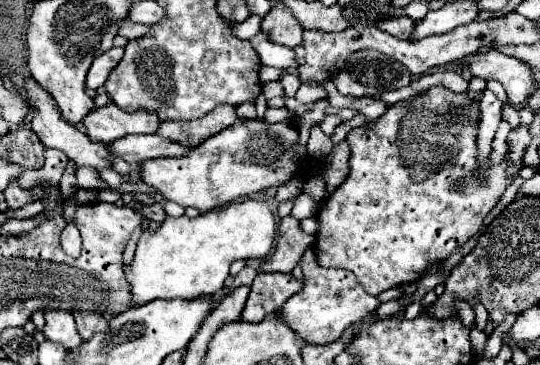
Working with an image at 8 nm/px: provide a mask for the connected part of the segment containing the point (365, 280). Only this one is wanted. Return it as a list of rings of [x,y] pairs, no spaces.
[[[431,87],[427,93],[417,95],[413,99],[407,101],[399,101],[395,105],[391,105],[387,109],[387,113],[375,121],[369,121],[369,129],[353,129],[347,135],[347,143],[351,147],[351,171],[349,177],[343,181],[343,185],[337,187],[337,191],[333,193],[333,197],[329,197],[321,211],[319,211],[319,223],[321,229],[317,233],[317,261],[321,267],[339,267],[339,269],[347,269],[351,273],[357,275],[357,281],[367,289],[369,295],[379,295],[385,289],[391,287],[399,287],[405,283],[413,283],[417,279],[421,279],[421,275],[425,275],[425,269],[435,263],[435,261],[445,261],[457,247],[461,247],[463,243],[467,243],[483,225],[483,219],[487,217],[487,213],[497,205],[499,197],[503,195],[503,191],[507,189],[507,185],[513,181],[507,177],[507,159],[497,165],[491,167],[491,161],[481,169],[475,171],[475,157],[477,157],[477,129],[479,129],[479,105],[475,101],[469,99],[467,93],[457,95],[451,93],[449,89],[443,87]]]

